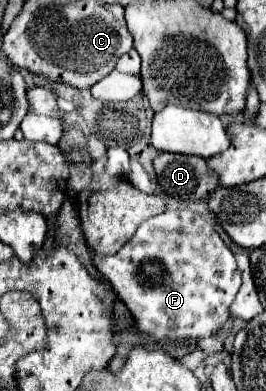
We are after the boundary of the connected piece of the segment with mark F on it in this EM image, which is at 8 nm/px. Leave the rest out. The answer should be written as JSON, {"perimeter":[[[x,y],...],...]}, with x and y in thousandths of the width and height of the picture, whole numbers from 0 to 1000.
{"perimeter":[[[628,535],[553,560],[447,647],[350,668],[492,795],[515,847],[583,872],[808,857],[868,811],[861,785],[906,734],[876,647],[801,575],[718,535]]]}

